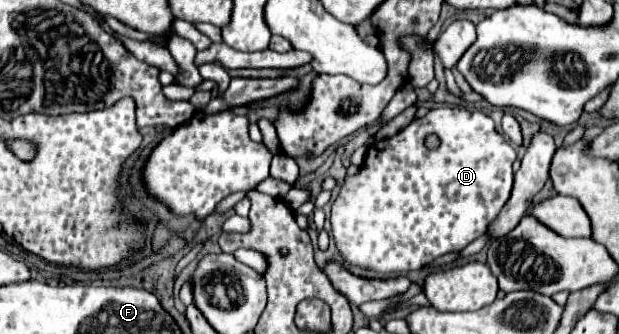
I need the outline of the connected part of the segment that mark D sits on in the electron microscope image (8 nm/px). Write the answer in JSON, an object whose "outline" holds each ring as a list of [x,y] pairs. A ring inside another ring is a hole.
{"outline":[[[465,107],[431,109],[425,117],[413,119],[397,135],[375,141],[359,171],[345,177],[331,205],[331,235],[341,253],[341,261],[367,271],[405,273],[417,271],[441,255],[465,249],[485,233],[487,225],[507,203],[515,159],[515,149],[497,133],[493,119],[479,109]],[[427,135],[439,137],[437,149],[425,147]]]}

